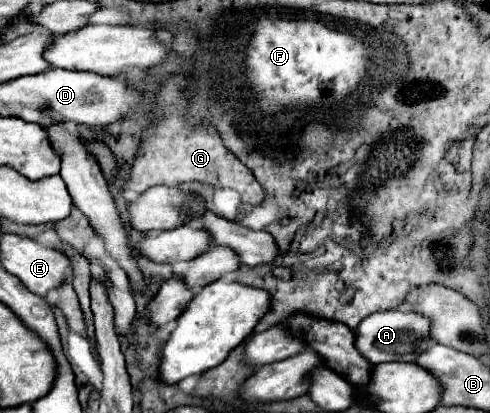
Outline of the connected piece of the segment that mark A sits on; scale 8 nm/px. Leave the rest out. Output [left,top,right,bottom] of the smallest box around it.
[355,310,433,366]

